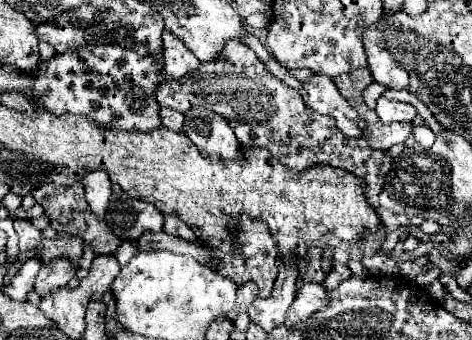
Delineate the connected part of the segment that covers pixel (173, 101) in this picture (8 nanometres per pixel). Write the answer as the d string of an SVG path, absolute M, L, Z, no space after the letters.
M227 41L221 59L199 65L197 73L193 71L187 79L169 81L165 75L157 89L157 101L163 107L171 107L183 115L191 107L203 107L223 115L241 147L269 149L273 157L293 171L305 171L309 165L333 165L359 175L365 179L367 198L381 193L385 175L391 169L389 153L371 149L365 139L343 135L335 127L333 117L309 109L301 93L273 77L257 55L237 41Z

